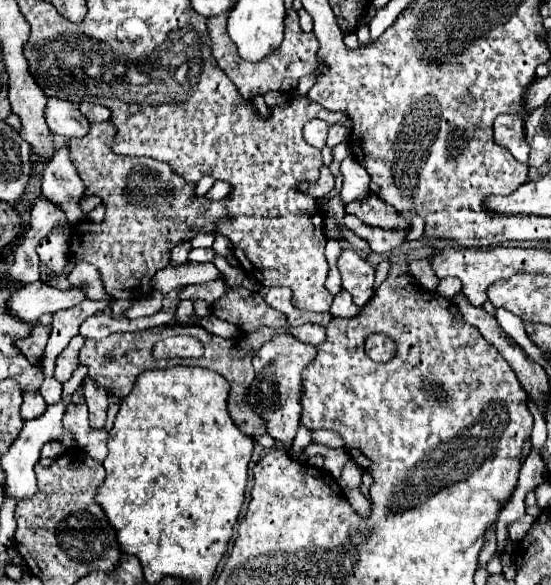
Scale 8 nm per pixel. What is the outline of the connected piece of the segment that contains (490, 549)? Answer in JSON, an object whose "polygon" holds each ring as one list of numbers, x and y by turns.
{"polygon":[[489,528,489,532,485,532,485,548,481,550,479,556,479,564,485,566,489,562,489,558,495,554,497,550,497,542,495,542,495,528]]}

